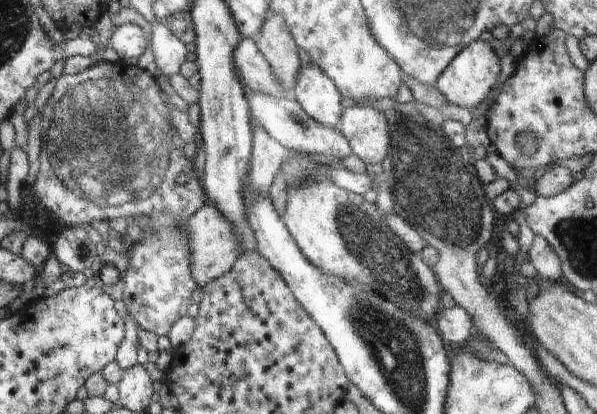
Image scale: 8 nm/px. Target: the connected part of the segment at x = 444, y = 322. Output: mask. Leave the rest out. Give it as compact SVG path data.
M455 305L452 308L441 308L436 314L433 324L443 340L452 345L466 346L474 340L473 320L466 310Z

